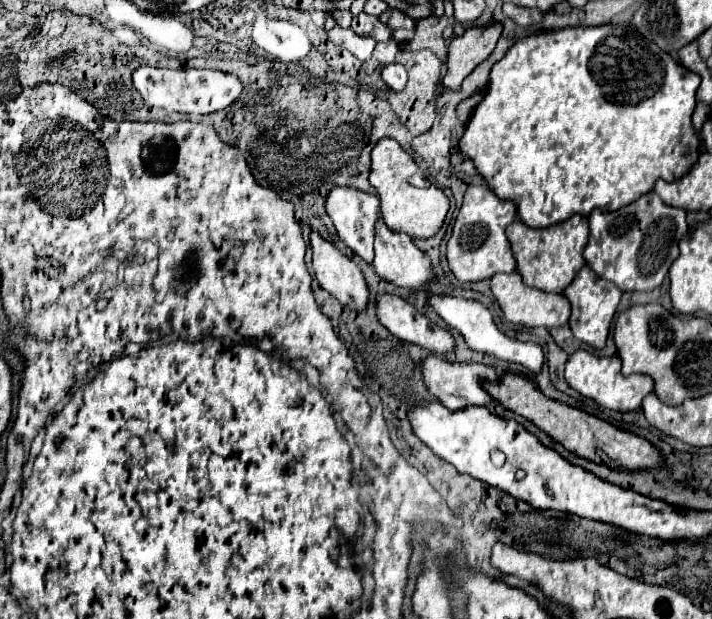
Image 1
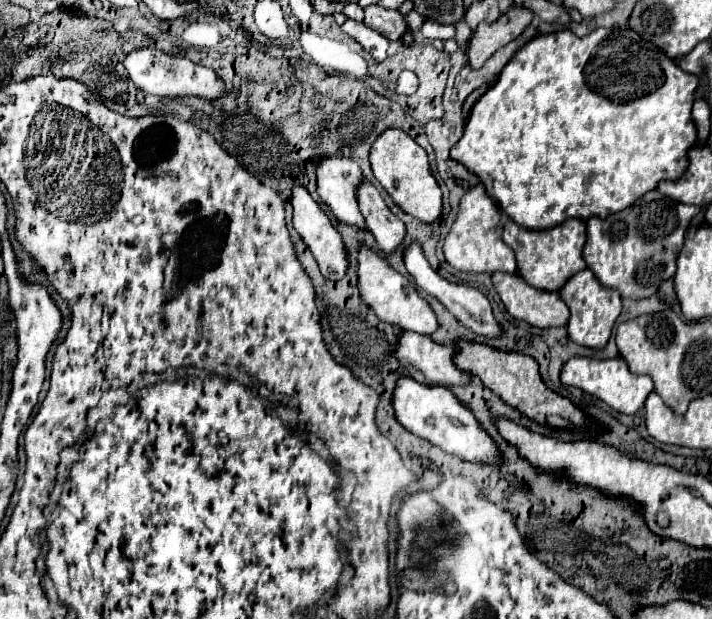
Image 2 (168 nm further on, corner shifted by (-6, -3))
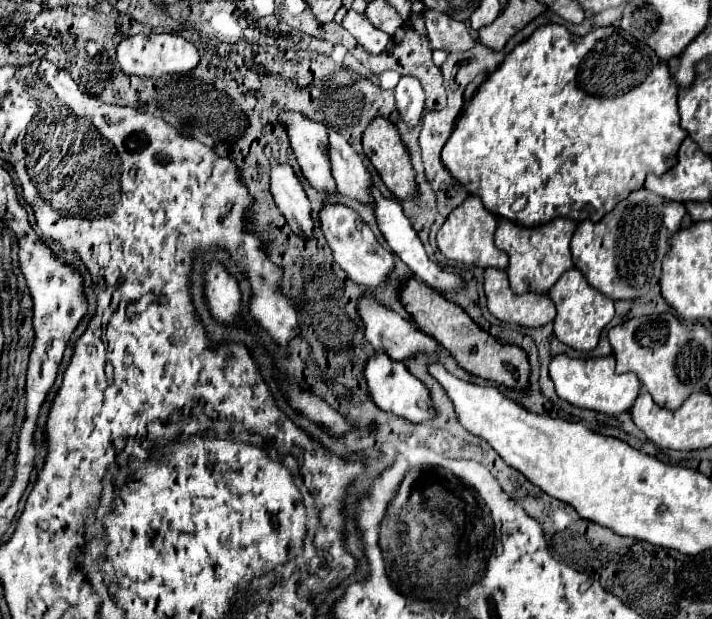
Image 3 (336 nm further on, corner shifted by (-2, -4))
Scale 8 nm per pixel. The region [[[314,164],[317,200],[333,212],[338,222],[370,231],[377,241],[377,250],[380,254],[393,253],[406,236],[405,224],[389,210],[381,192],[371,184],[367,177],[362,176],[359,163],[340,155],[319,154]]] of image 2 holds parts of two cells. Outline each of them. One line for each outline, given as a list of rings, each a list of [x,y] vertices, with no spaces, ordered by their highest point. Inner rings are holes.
[[[319,154],[314,164],[316,167],[314,171],[317,183],[315,194],[317,200],[333,212],[338,222],[368,231],[365,219],[360,214],[358,206],[358,186],[362,176],[359,163],[340,155]]]
[[[361,176],[358,186],[358,206],[368,231],[377,241],[380,254],[393,253],[405,238],[405,224],[389,210],[381,192],[367,177]]]

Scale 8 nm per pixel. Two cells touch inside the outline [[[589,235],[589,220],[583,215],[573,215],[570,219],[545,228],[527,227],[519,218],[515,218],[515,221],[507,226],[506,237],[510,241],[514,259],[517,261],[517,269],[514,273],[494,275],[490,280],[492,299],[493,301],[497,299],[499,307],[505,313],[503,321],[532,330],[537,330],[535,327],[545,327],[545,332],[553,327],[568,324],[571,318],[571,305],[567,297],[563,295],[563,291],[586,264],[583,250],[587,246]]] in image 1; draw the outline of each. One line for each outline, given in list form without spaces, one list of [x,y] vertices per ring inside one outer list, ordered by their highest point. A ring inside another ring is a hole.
[[[573,215],[561,223],[545,228],[527,227],[519,218],[515,218],[506,229],[514,259],[517,261],[518,273],[525,285],[549,293],[560,293],[573,282],[580,269],[585,266],[583,250],[590,235],[588,217]]]
[[[516,270],[514,273],[494,275],[490,283],[492,299],[493,301],[497,299],[499,307],[503,309],[503,313],[505,313],[503,321],[505,322],[522,325],[532,330],[537,330],[535,327],[545,327],[544,331],[547,332],[553,327],[568,324],[569,318],[571,318],[571,305],[565,295],[528,287]]]

